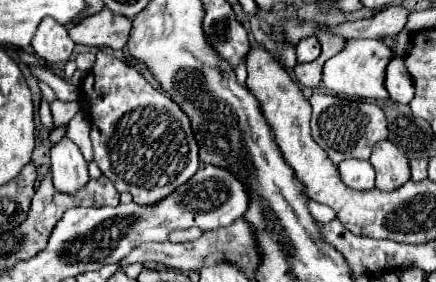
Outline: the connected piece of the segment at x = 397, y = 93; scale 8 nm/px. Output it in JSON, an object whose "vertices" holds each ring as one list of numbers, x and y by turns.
{"vertices":[[393,57,393,61,387,67,387,91,389,97,397,103,409,103,415,97,415,87,413,79,409,77,409,71,405,69,405,63,401,57]]}

